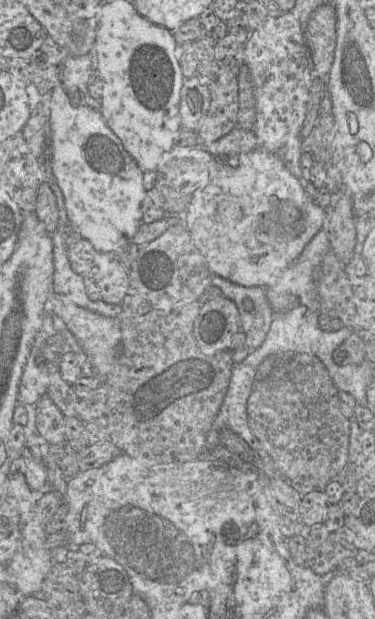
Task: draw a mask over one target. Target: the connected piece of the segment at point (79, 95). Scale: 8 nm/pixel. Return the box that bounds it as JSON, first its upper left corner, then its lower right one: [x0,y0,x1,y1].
[61,55,101,112]

